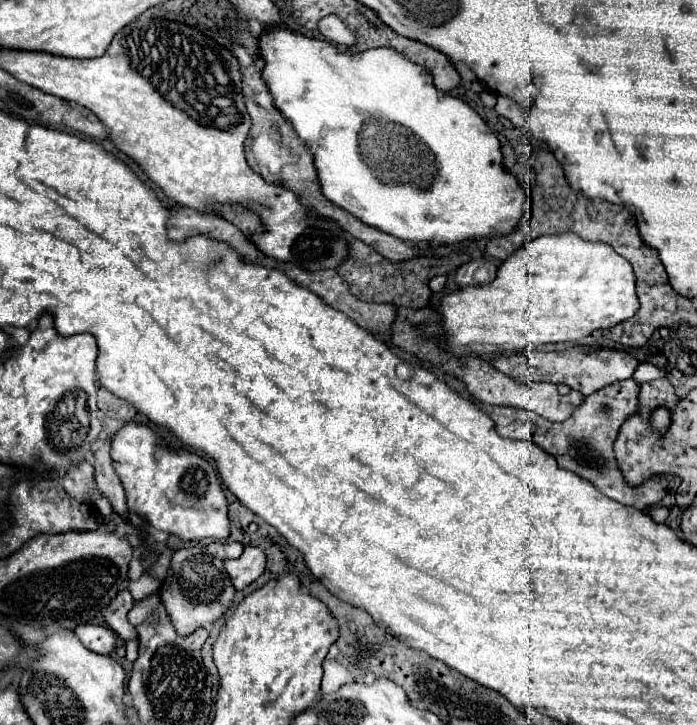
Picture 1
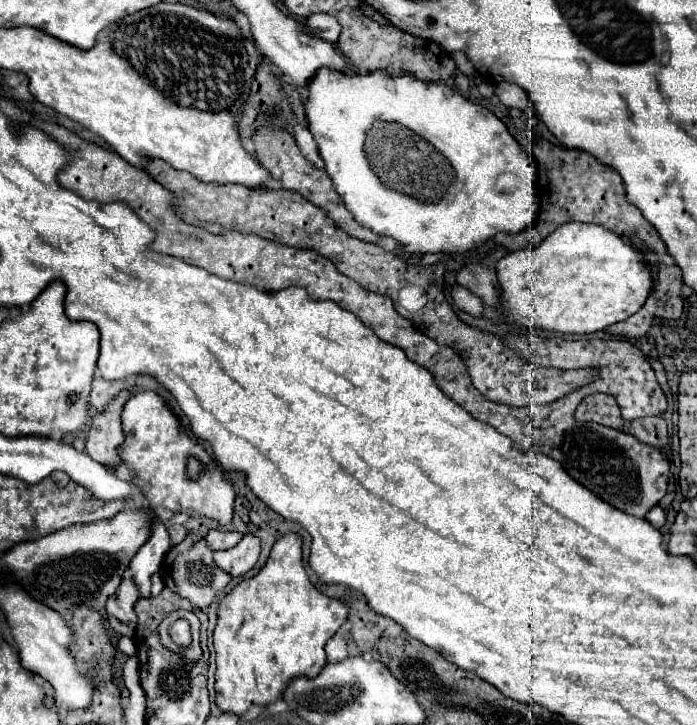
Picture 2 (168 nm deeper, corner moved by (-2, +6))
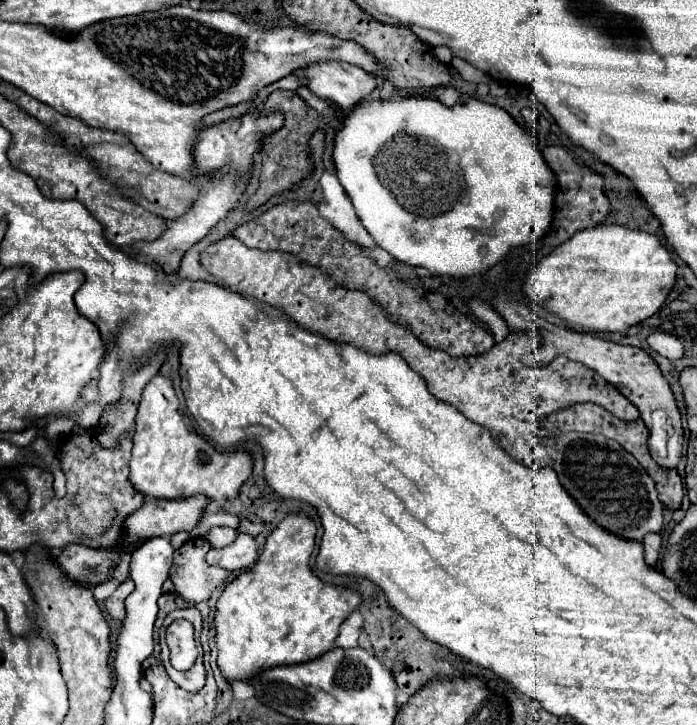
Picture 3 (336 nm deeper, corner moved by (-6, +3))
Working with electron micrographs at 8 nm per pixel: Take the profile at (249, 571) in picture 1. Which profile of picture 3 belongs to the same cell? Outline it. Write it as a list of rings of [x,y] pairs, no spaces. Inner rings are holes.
[[[238,535],[236,541],[222,549],[210,549],[206,561],[210,565],[222,567],[226,571],[240,571],[248,569],[258,559],[258,545],[250,535]]]

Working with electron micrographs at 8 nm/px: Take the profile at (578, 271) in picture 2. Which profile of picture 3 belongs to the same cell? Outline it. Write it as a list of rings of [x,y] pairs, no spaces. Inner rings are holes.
[[[598,225],[576,231],[566,243],[542,257],[536,265],[524,271],[522,289],[539,307],[560,317],[570,325],[580,325],[592,331],[626,331],[632,325],[652,317],[668,297],[676,281],[676,263],[666,247],[650,233],[632,231],[620,225]]]

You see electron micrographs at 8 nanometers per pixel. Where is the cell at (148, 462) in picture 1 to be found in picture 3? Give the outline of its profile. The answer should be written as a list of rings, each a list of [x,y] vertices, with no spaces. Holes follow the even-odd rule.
[[[158,375],[144,387],[132,441],[130,483],[146,497],[166,501],[188,499],[192,495],[206,495],[210,501],[236,499],[240,487],[252,473],[250,455],[244,451],[220,453],[188,428],[183,416],[178,413],[178,397],[172,381],[164,375]]]

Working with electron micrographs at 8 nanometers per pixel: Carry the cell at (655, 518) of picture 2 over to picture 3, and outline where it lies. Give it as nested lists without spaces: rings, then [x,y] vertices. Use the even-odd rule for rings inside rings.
[[[649,533],[643,539],[644,556],[646,563],[655,566],[658,562],[659,552],[662,545],[661,533]]]

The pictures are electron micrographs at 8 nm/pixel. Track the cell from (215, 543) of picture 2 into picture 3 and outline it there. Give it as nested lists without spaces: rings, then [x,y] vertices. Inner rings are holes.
[[[212,527],[208,531],[206,539],[208,539],[208,543],[212,547],[226,547],[226,545],[230,545],[236,539],[236,535],[238,535],[238,531],[230,529],[230,527]]]

